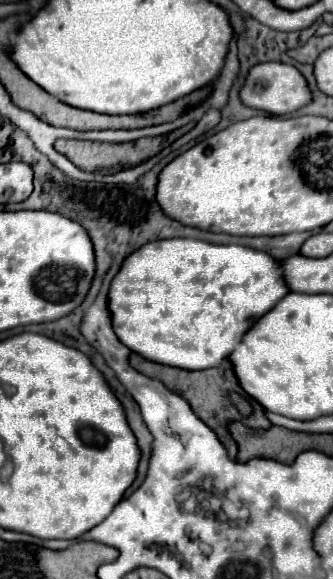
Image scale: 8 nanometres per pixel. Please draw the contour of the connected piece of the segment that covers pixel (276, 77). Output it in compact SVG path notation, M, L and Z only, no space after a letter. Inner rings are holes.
M266 62L266 64L258 64L256 68L252 68L246 78L246 84L240 92L240 98L246 106L264 110L264 112L276 114L276 116L292 114L292 112L308 106L314 100L306 78L294 66L282 64L282 62Z

